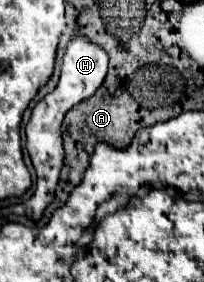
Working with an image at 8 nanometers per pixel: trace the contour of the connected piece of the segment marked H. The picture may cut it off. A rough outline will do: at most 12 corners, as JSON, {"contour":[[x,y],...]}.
{"contour":[[72,37],[60,79],[26,125],[36,169],[34,221],[54,199],[60,125],[108,73],[108,53]]}

